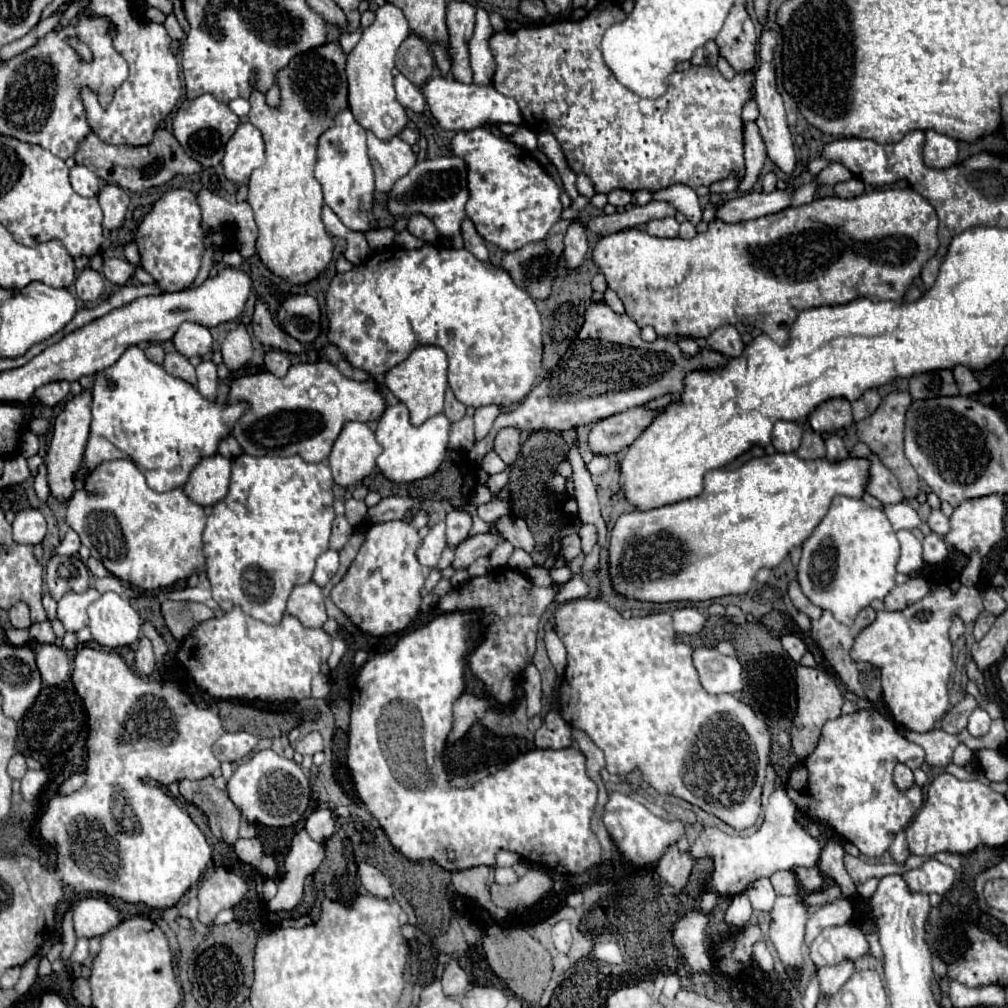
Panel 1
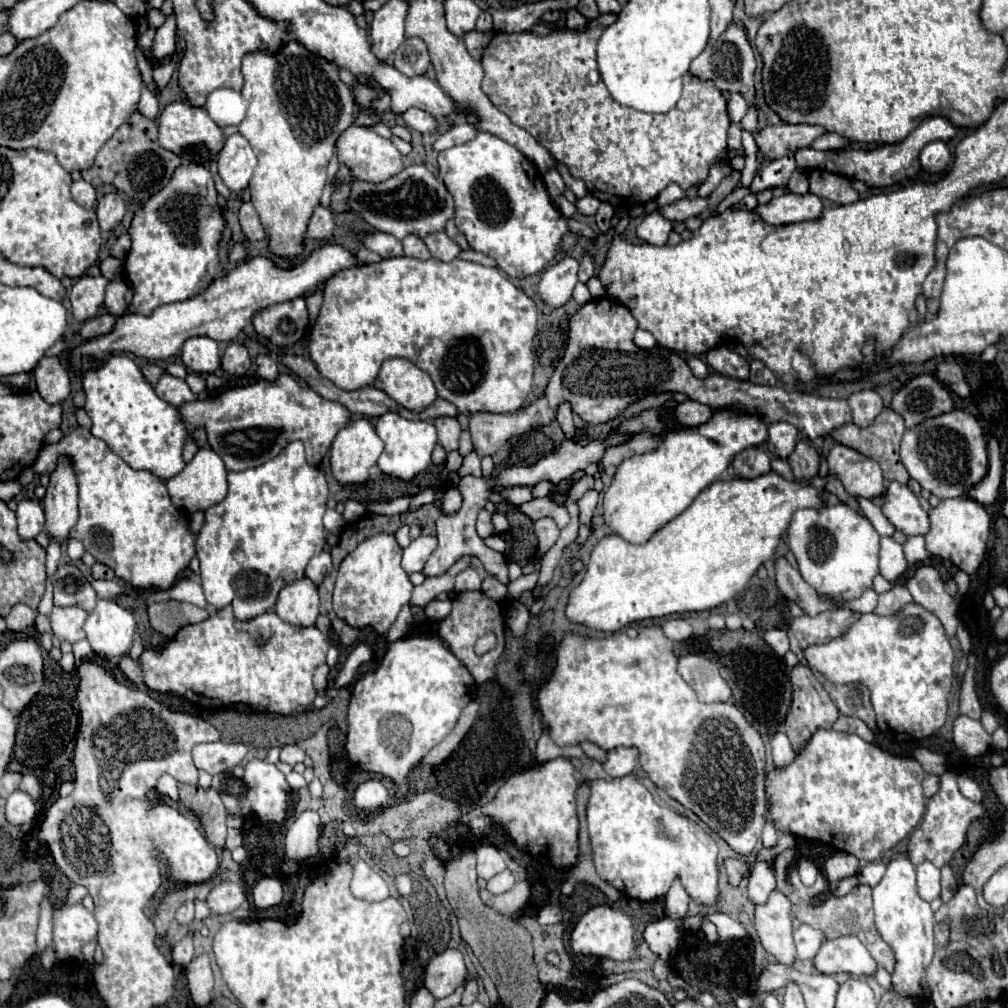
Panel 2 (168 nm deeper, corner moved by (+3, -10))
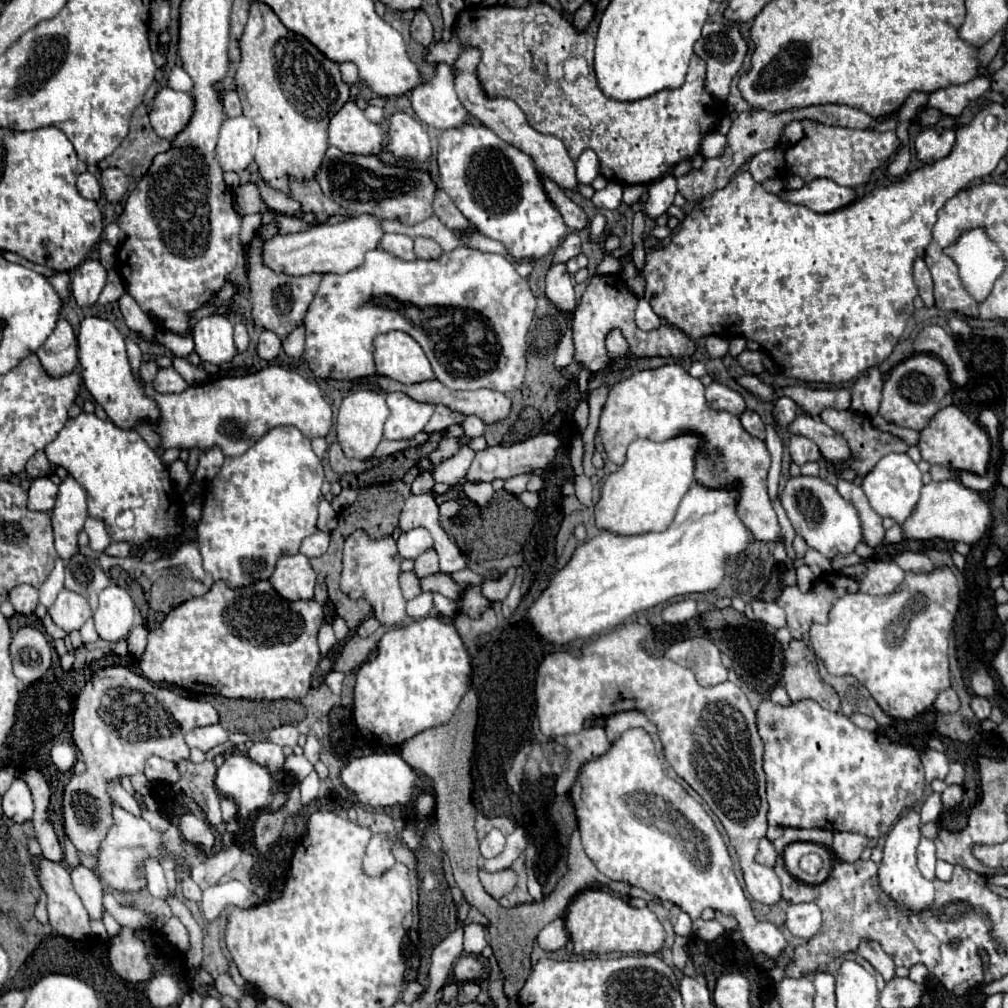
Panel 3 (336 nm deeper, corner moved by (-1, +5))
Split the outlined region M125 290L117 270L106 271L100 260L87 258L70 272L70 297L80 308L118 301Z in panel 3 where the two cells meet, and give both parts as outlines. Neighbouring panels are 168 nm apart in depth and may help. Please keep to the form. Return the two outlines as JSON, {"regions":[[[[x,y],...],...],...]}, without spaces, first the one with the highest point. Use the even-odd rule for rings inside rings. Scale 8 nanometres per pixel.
{"regions":[[[[85,260],[70,272],[70,297],[80,308],[91,308],[97,304],[99,294],[105,287],[108,271],[100,260]]],[[[117,270],[108,271],[106,284],[105,287],[103,287],[101,294],[99,294],[97,304],[103,306],[118,301],[119,297],[121,297],[125,290],[126,287],[124,287],[122,277],[119,275]]]]}

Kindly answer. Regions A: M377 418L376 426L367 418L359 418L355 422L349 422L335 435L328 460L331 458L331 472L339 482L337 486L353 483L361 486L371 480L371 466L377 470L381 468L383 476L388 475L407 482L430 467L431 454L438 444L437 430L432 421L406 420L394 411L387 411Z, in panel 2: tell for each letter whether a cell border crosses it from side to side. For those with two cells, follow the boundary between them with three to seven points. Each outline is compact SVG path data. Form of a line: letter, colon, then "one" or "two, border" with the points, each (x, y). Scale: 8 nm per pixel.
A: two, border (374, 426), (376, 434), (383, 443), (383, 449), (377, 459), (377, 467)

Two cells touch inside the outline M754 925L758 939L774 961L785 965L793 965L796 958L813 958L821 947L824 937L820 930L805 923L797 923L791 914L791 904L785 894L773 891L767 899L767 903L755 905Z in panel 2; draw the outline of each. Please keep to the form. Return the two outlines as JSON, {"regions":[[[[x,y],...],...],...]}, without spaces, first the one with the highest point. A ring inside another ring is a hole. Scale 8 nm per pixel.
{"regions":[[[[771,892],[767,903],[755,905],[754,915],[754,928],[766,952],[776,962],[793,965],[796,960],[796,948],[792,937],[796,922],[785,894]]],[[[797,923],[794,927],[793,941],[796,948],[796,958],[813,958],[821,947],[824,937],[820,930],[805,923]]]]}

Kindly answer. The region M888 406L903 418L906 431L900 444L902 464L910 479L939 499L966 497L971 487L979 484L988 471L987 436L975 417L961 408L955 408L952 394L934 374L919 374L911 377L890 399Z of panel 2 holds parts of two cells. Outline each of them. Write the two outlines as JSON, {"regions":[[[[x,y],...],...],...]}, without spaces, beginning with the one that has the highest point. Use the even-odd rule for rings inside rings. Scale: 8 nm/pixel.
{"regions":[[[[932,373],[911,377],[892,395],[888,406],[900,414],[906,429],[955,408],[951,391]]],[[[954,408],[952,412],[924,420],[914,429],[906,429],[900,444],[900,457],[910,479],[916,480],[930,494],[939,499],[966,497],[967,491],[979,484],[988,471],[987,442],[982,425],[977,424],[975,417],[961,408]]]]}

